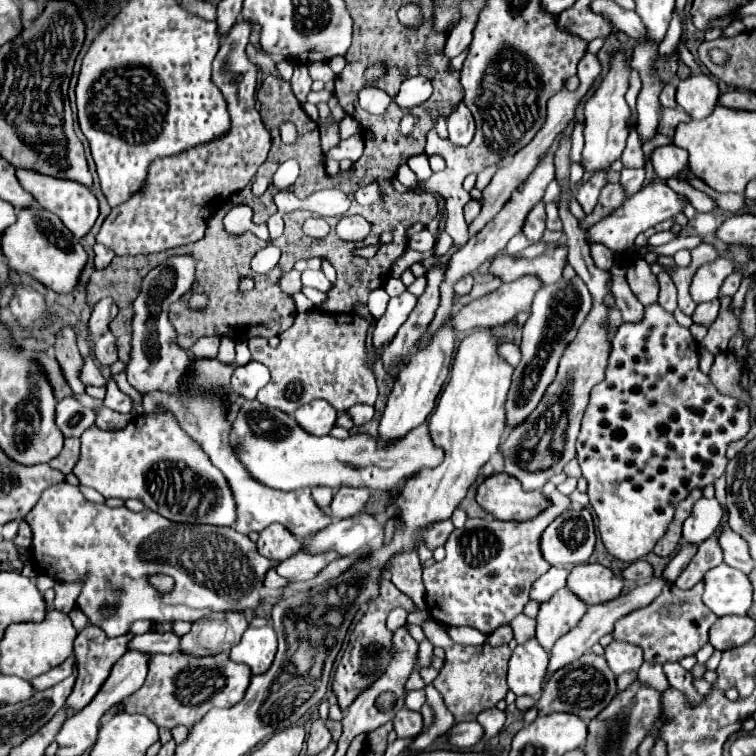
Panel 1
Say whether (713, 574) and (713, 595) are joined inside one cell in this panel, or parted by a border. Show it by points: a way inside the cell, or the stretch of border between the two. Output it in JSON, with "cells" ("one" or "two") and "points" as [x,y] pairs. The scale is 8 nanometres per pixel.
{"cells":"one","points":[[713,585]]}

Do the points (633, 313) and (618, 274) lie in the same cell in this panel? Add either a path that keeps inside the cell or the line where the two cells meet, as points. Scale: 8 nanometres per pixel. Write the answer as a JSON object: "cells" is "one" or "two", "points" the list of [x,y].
{"cells":"one","points":[[633,311]]}

